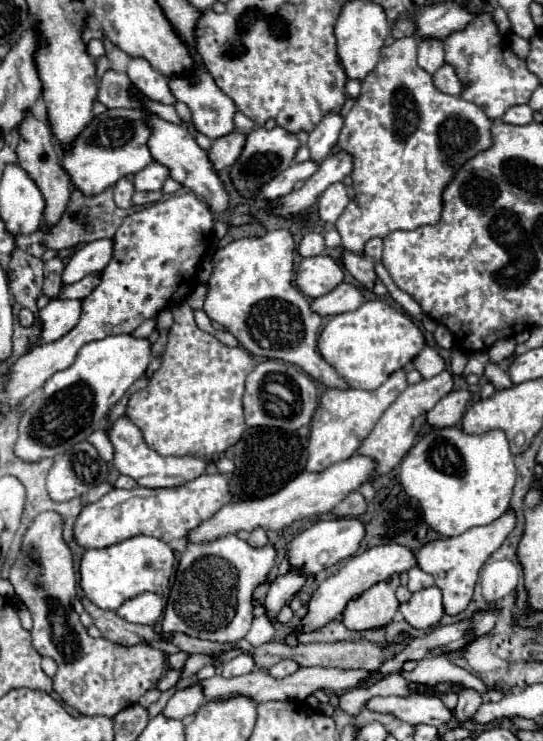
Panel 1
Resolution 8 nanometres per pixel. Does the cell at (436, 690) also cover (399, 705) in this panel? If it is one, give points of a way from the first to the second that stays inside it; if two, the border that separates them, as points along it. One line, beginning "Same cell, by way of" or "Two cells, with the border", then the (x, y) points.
Two cells, with the border (413, 693), (423, 694), (424, 696), (435, 696), (436, 698), (440, 697)

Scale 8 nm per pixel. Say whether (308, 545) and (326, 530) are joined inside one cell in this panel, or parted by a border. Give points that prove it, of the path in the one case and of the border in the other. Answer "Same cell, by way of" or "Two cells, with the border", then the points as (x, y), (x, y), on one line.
Same cell, by way of (320, 544)

